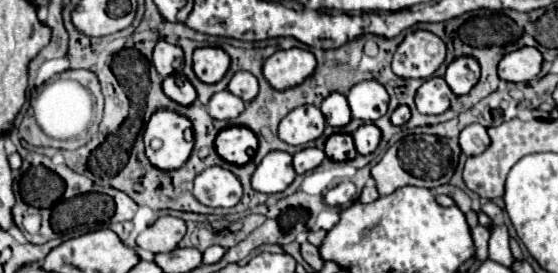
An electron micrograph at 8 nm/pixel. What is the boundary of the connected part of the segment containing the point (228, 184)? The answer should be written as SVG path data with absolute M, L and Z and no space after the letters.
M209 167L195 177L193 195L207 207L233 207L239 203L241 193L239 179L223 167Z

